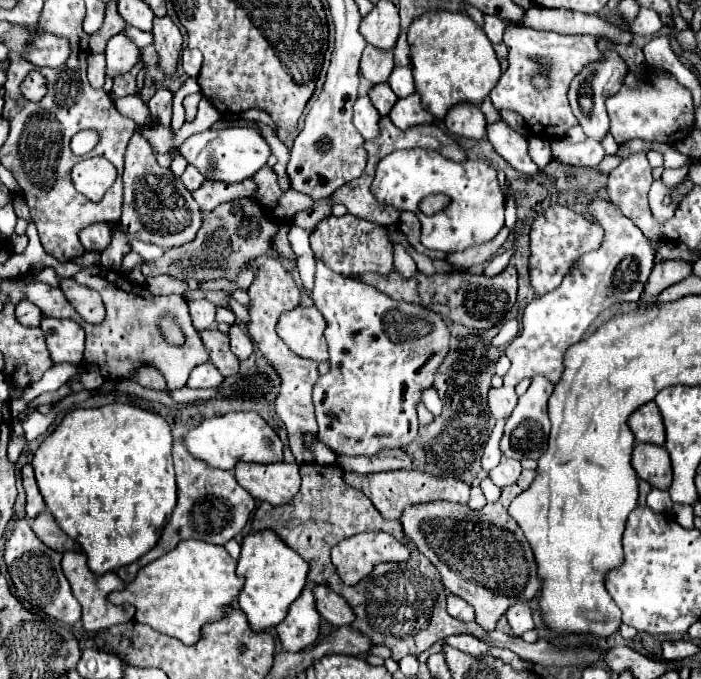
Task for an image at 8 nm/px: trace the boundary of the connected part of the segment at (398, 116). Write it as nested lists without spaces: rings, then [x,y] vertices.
[[[417,94],[397,100],[393,110],[389,112],[389,118],[401,130],[413,128],[413,126],[419,126],[425,122],[435,122],[435,116],[431,116],[429,112],[425,112],[425,108],[421,108],[421,96],[417,96]]]

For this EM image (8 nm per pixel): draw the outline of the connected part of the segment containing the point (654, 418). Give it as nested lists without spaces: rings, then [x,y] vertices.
[[[647,402],[641,408],[637,408],[629,416],[629,428],[635,436],[635,442],[649,442],[657,446],[665,444],[665,428],[655,402]]]

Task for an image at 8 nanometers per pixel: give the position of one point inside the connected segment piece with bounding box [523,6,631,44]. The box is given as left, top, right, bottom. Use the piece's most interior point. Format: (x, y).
(562, 21)

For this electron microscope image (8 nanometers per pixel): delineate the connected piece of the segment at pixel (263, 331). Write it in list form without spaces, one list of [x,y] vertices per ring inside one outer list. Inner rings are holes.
[[[269,256],[267,260],[261,262],[257,276],[251,282],[247,294],[249,294],[247,332],[249,332],[251,340],[257,344],[257,348],[261,350],[261,354],[275,368],[277,376],[281,378],[281,390],[275,398],[275,412],[289,430],[289,446],[291,446],[293,456],[297,458],[297,464],[313,462],[313,454],[305,446],[305,434],[317,432],[317,420],[315,420],[311,390],[313,390],[317,378],[323,376],[325,372],[329,372],[329,362],[315,362],[315,360],[305,360],[305,358],[297,356],[295,352],[289,350],[289,346],[283,344],[283,340],[275,332],[275,326],[277,326],[281,312],[289,312],[301,304],[301,292],[299,292],[297,284],[277,256]]]

